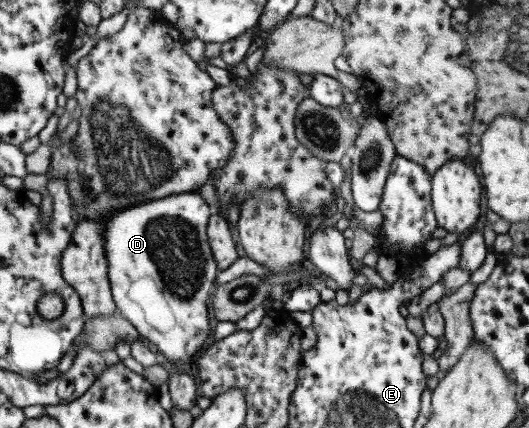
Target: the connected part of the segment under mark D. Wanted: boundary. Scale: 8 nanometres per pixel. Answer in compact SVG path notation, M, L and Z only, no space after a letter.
M189 191L139 202L102 219L116 309L171 362L195 361L212 340L207 299L219 271L206 229L213 213L197 191Z

